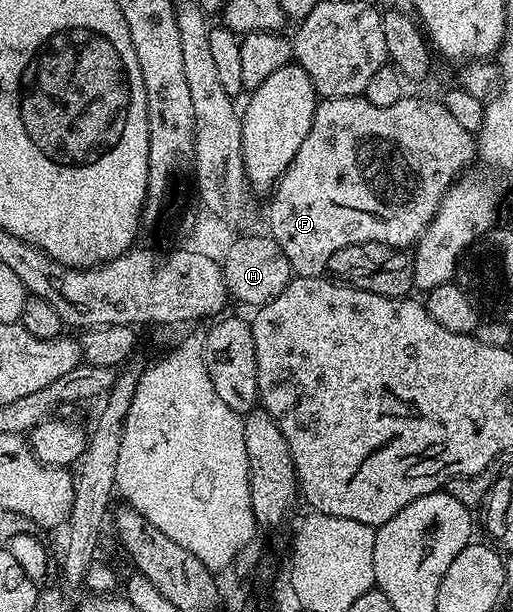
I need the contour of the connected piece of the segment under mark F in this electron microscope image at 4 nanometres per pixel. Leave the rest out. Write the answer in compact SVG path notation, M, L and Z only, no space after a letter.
M362 96L357 98L324 98L316 105L313 116L313 128L309 128L309 136L297 148L297 156L293 160L278 182L275 189L270 191L271 207L267 210L267 222L271 225L270 237L285 252L291 265L291 273L301 277L317 277L330 267L332 258L338 250L345 250L348 246L359 246L363 242L380 242L386 246L396 248L411 248L427 231L428 224L433 220L439 208L439 199L447 193L448 186L456 181L457 176L464 173L463 166L467 166L477 158L477 142L472 131L461 128L457 119L443 107L442 101L430 102L427 98L411 98L405 96L397 100L397 104L389 104L389 108L377 108L377 104L369 104L369 100Z

